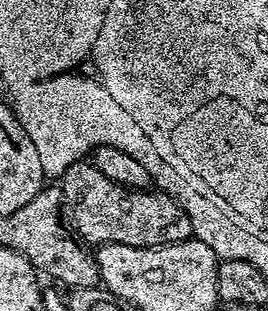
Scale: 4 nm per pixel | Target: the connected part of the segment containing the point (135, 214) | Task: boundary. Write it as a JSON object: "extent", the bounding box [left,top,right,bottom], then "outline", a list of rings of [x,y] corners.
{"extent":[61,161,192,247],"outline":[[[84,161],[73,164],[61,176],[61,186],[64,212],[71,226],[75,228],[76,235],[88,245],[112,243],[134,247],[164,247],[192,238],[189,213],[181,209],[174,195],[168,195],[166,191],[158,189],[131,191],[127,187],[117,185],[117,181],[109,181],[109,177],[105,177],[105,173],[101,173],[101,169],[97,169],[94,162]]]}

